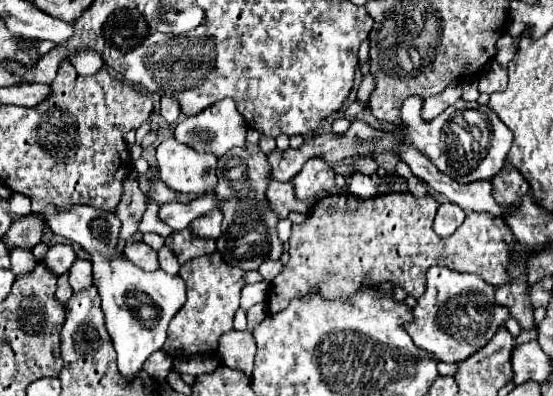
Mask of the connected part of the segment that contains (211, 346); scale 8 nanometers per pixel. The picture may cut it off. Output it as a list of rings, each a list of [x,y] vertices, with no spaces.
[[[213,252],[209,256],[185,262],[179,274],[187,284],[187,302],[169,324],[163,352],[177,360],[195,354],[213,354],[217,350],[221,334],[233,330],[233,316],[239,308],[239,296],[245,286],[245,270],[227,266],[227,262],[223,262],[223,256]]]

